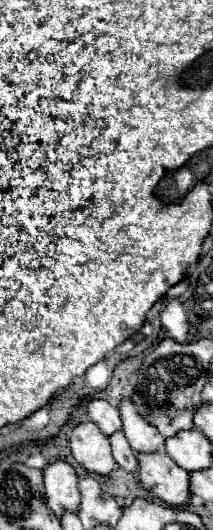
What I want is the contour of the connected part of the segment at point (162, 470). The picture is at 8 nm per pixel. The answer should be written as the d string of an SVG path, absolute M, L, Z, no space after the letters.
M163 451L139 453L139 481L171 507L189 505L189 473L183 471Z

